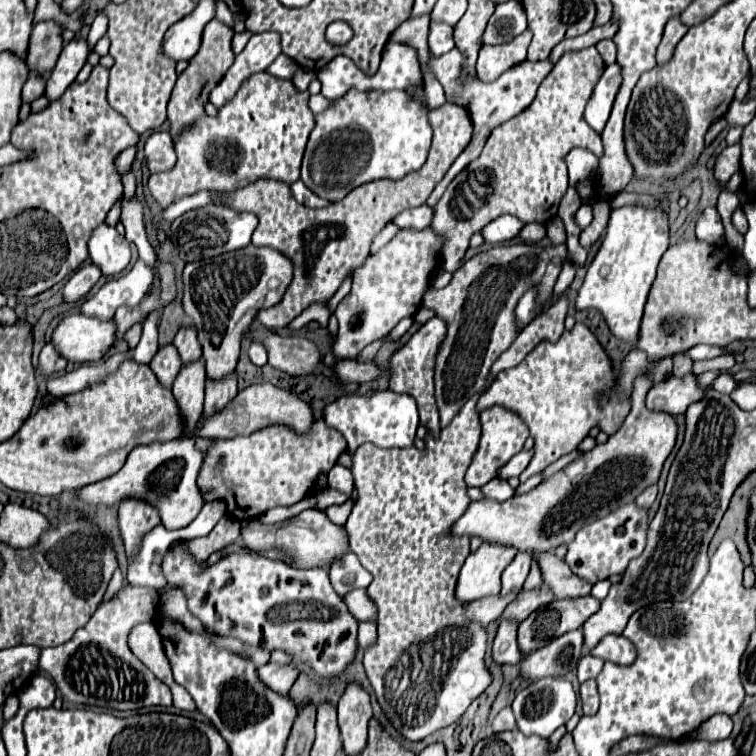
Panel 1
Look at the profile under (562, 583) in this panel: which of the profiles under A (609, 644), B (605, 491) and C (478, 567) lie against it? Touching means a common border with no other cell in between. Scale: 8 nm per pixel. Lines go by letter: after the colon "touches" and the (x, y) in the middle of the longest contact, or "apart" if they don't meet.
A: apart
B: touches (542, 552)
C: apart

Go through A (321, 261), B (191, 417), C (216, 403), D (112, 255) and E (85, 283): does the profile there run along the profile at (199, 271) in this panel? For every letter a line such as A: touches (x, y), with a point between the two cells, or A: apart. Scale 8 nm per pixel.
A: touches (291, 276)
B: touches (204, 368)
C: touches (221, 378)
D: apart
E: apart

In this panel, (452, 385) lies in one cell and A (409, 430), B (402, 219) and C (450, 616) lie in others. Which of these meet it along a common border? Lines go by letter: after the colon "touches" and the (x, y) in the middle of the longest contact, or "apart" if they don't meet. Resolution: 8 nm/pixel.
A: apart
B: apart
C: touches (459, 410)

